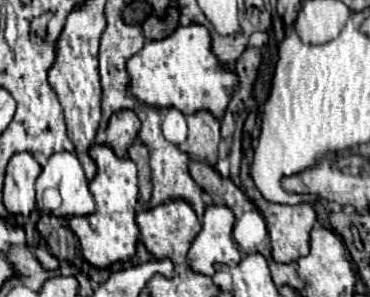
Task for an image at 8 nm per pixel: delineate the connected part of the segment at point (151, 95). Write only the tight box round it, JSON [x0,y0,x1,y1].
[127,25,237,115]

